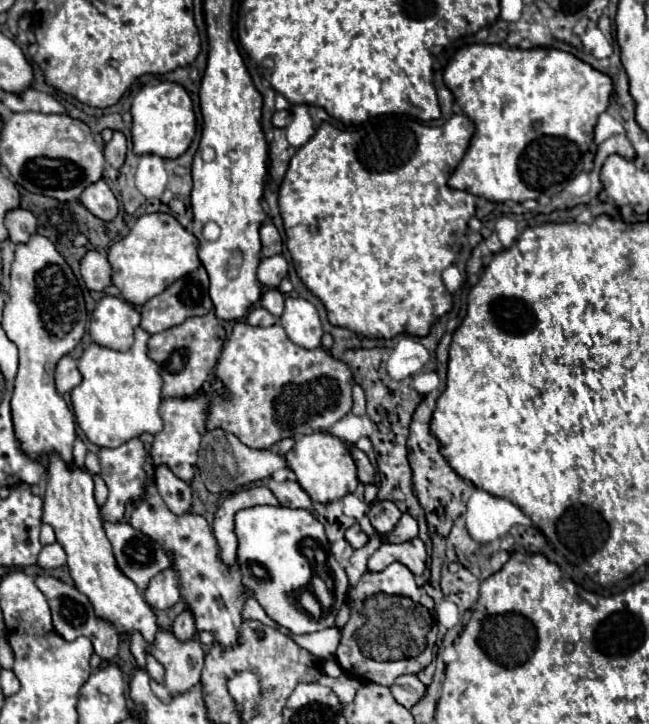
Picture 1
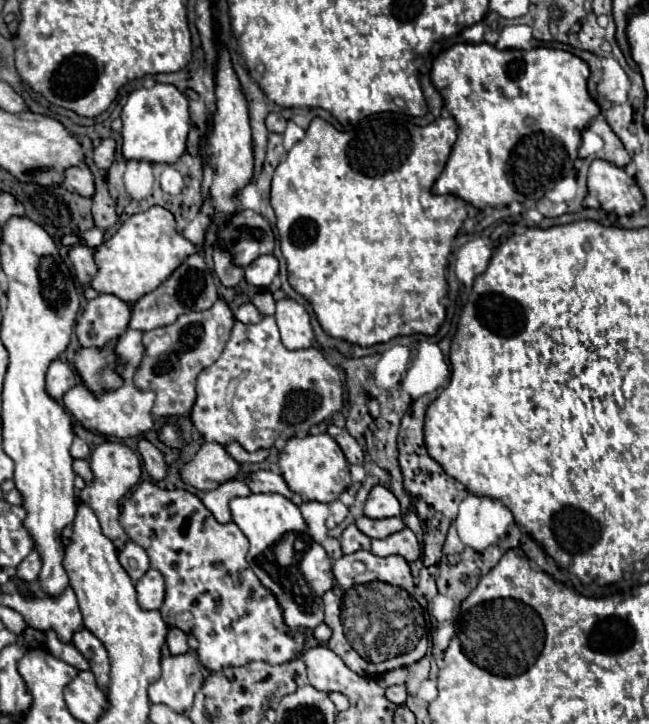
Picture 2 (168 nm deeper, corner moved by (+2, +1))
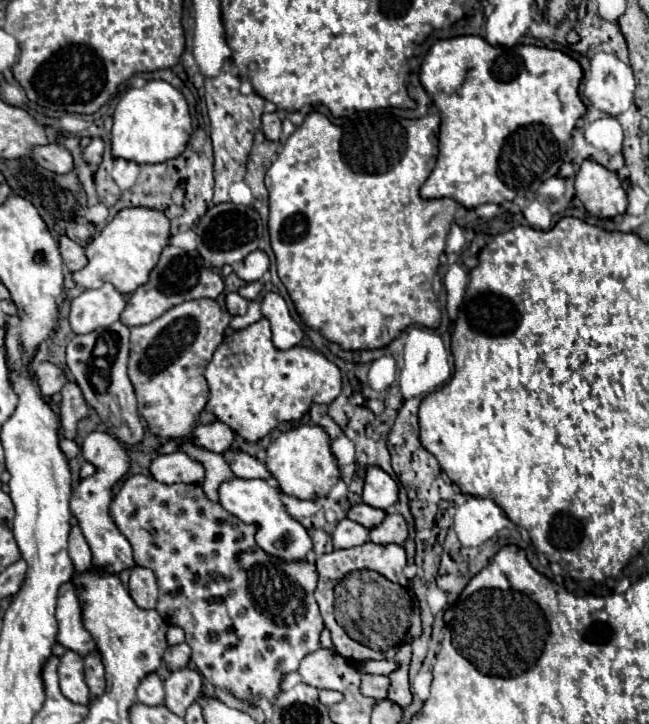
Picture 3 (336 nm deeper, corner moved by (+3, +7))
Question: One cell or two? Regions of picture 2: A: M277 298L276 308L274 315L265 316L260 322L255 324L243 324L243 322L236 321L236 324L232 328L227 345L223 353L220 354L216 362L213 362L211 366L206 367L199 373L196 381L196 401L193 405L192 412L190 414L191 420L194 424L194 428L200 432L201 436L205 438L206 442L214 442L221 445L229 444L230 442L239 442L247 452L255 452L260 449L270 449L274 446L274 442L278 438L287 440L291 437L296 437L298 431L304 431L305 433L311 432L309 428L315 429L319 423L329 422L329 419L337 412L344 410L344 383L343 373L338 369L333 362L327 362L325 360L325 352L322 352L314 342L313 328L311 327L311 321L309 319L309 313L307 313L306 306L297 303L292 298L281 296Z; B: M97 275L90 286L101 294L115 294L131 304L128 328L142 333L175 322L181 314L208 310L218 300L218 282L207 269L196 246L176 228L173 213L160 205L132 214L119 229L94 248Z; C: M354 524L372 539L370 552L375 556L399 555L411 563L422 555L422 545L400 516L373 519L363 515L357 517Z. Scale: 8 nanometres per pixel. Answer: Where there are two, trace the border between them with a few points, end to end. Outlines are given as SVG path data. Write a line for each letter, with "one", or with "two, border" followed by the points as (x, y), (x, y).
A: two, border (274, 315), (280, 341), (288, 349), (300, 349), (315, 345)
B: two, border (196, 252), (188, 255), (156, 287), (141, 295), (131, 304)
C: two, border (404, 527), (385, 537), (372, 539)

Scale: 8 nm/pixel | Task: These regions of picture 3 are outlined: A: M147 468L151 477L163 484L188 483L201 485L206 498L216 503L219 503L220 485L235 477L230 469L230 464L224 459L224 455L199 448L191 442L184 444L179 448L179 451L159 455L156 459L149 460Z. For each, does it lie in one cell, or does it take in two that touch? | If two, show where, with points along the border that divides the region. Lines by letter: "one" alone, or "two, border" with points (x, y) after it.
A: two, border (179, 451), (185, 451), (192, 455), (203, 465), (205, 482), (202, 486)

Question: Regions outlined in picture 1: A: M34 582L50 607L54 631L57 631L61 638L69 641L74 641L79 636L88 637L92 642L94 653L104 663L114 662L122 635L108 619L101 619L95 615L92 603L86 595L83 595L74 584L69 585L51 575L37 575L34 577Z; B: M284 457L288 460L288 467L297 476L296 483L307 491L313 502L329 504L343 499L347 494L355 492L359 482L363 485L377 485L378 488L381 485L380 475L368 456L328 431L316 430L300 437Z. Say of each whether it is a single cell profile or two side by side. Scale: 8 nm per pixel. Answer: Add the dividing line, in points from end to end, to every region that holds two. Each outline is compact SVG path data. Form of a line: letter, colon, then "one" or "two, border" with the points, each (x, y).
A: one
B: two, border (346, 443), (354, 460), (356, 477), (359, 481)

